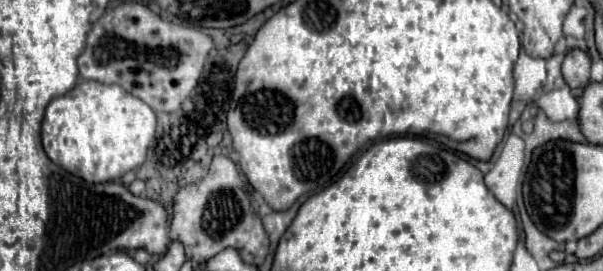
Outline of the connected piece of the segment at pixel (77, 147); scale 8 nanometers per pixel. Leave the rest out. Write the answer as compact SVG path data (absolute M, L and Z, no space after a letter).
M79 81L71 91L67 91L61 97L55 97L47 105L43 127L41 127L41 139L43 139L43 149L47 157L55 165L85 179L87 183L107 183L143 165L147 147L155 139L155 113L147 103L127 93L121 85L115 85L115 83L107 85L99 81Z

